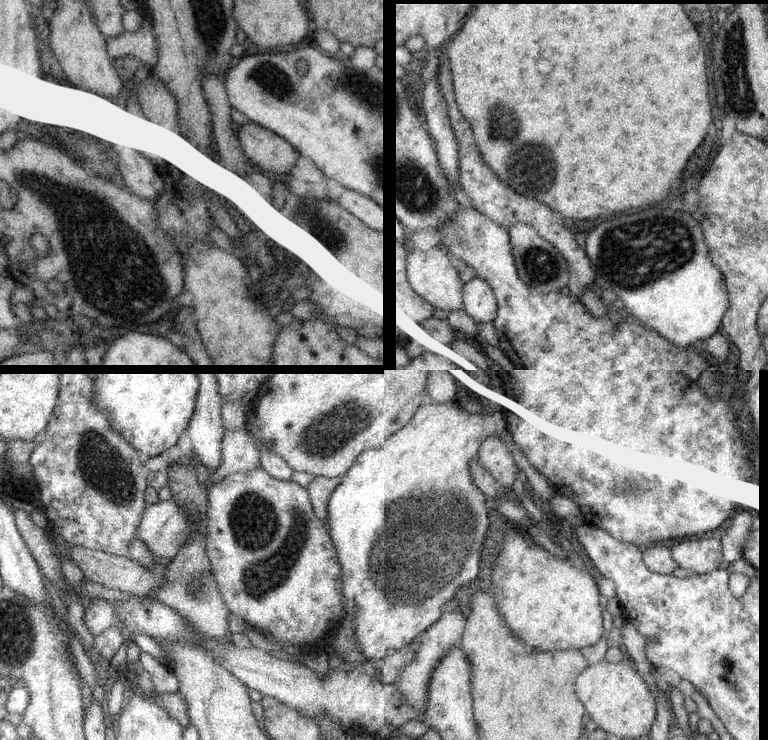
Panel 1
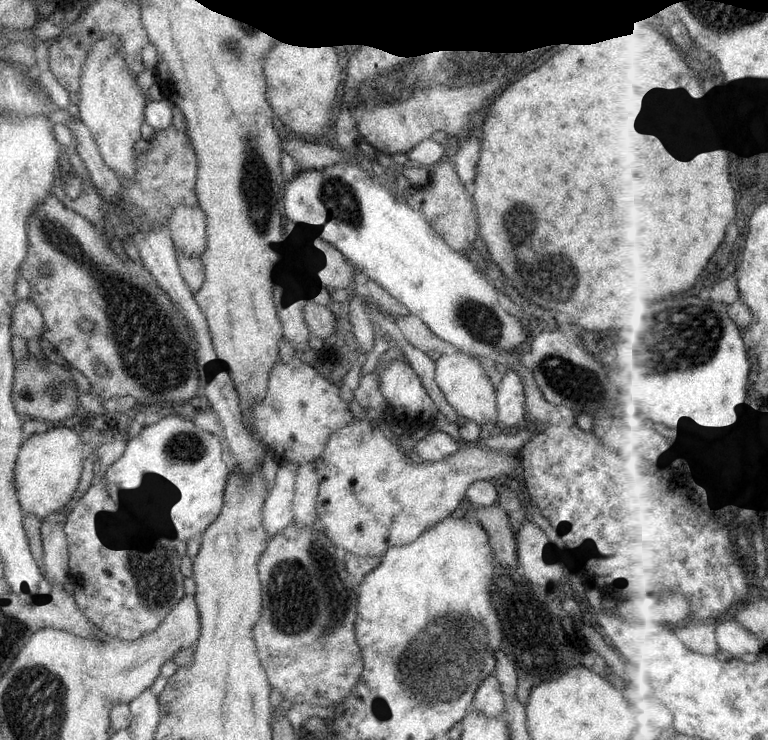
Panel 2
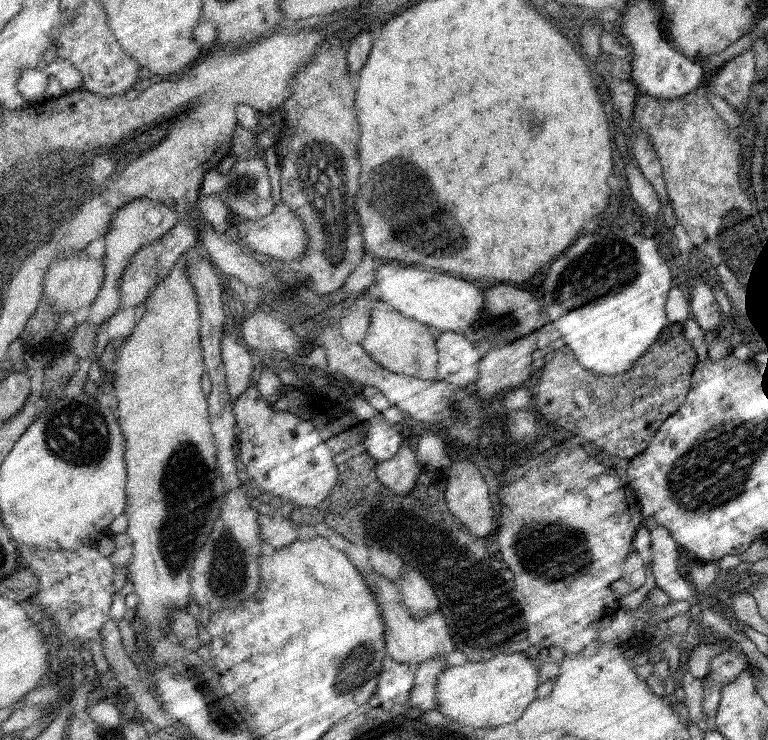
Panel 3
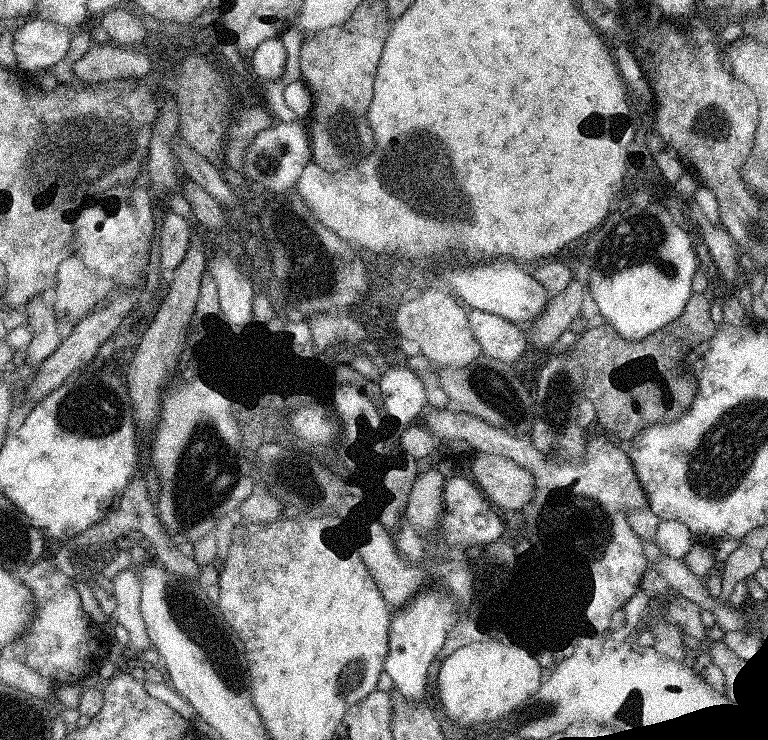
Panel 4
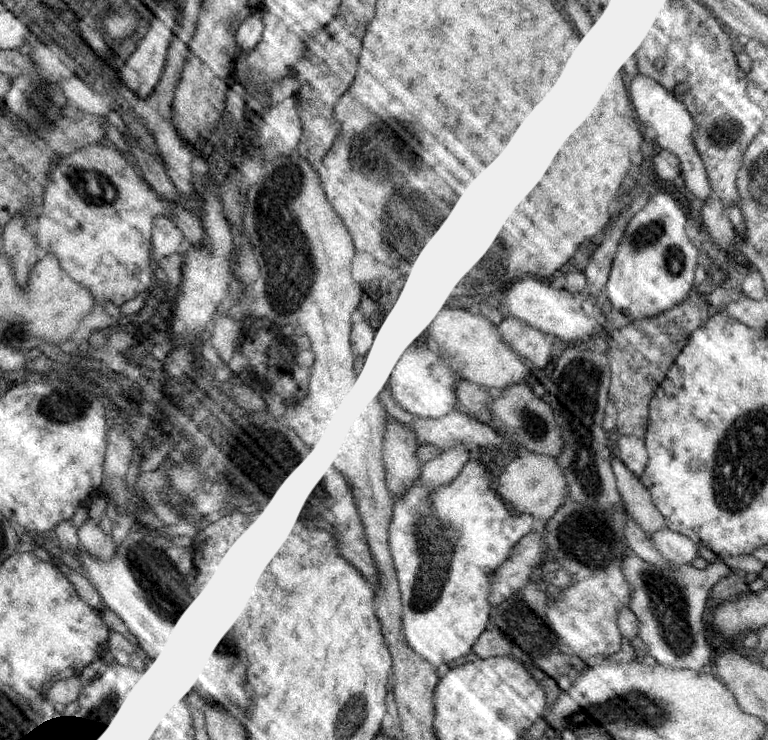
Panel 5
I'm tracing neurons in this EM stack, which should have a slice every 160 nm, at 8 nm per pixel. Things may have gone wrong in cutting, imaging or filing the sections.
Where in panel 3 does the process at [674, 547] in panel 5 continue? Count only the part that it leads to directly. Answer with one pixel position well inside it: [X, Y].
[663, 551]

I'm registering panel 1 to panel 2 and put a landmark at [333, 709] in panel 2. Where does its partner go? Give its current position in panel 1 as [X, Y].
[301, 631]

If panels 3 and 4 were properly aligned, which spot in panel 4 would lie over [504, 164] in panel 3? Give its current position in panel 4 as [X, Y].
[534, 141]

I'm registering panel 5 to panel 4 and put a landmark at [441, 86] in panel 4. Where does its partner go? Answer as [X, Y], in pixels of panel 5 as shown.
[423, 73]

